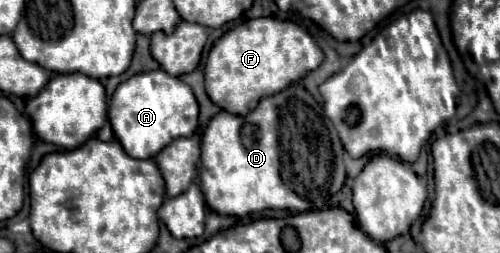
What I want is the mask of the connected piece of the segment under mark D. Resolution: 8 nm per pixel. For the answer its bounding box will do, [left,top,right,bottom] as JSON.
[198,83,346,217]

